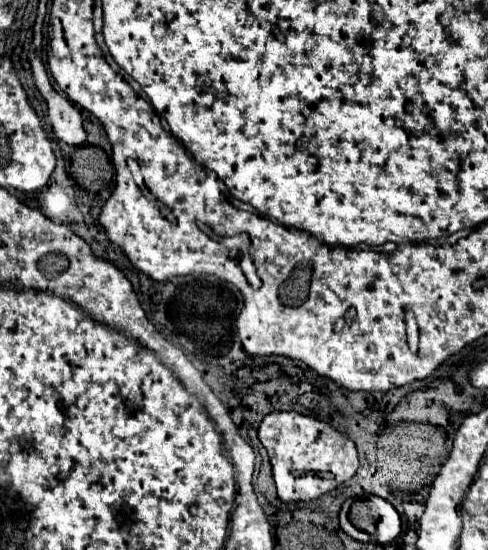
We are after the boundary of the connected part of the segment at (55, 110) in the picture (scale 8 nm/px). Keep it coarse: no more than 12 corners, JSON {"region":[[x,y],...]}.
{"region":[[29,58],[37,90],[47,102],[53,134],[79,146],[87,134],[81,112],[49,82],[44,61]]}

